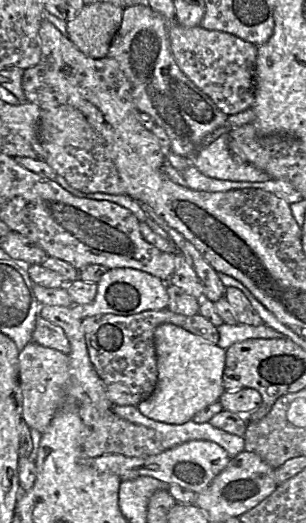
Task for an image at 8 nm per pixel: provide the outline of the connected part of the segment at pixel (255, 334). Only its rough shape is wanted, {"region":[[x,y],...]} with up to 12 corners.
{"region":[[238,323],[217,327],[217,345],[227,349],[249,339],[279,339],[286,336],[262,324]]}

